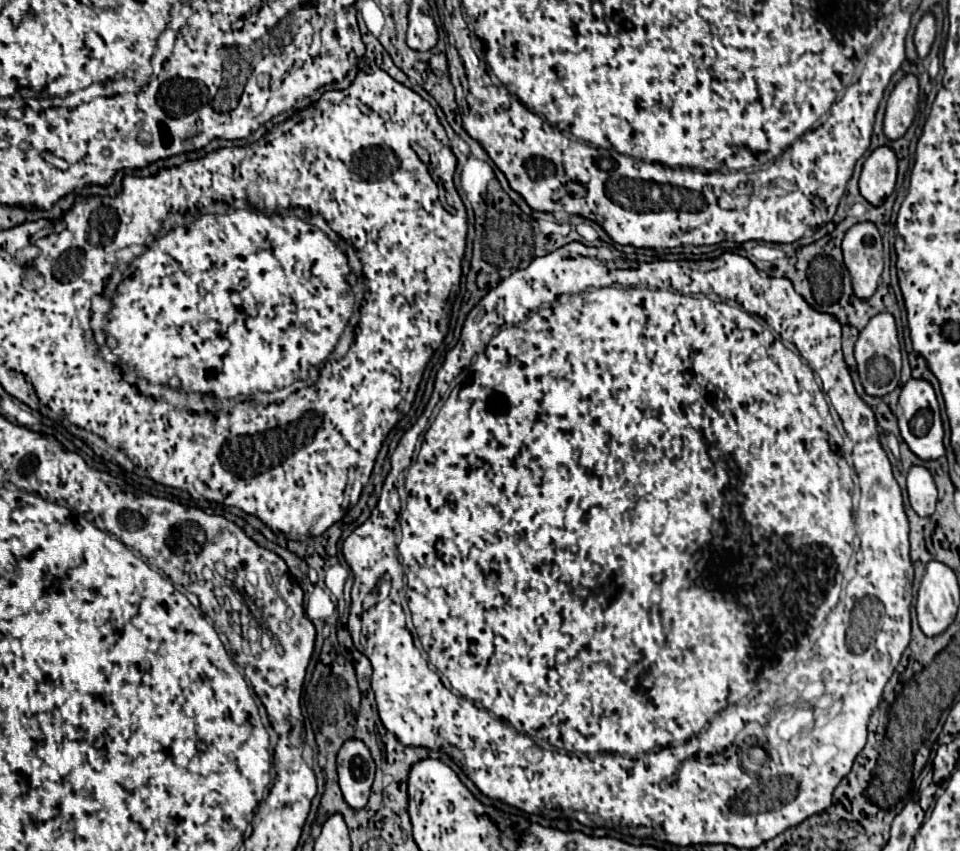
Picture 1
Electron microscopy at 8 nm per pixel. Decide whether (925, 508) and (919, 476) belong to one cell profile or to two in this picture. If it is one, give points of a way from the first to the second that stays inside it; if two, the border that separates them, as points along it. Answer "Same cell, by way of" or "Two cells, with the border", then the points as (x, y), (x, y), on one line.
Same cell, by way of (920, 492)

